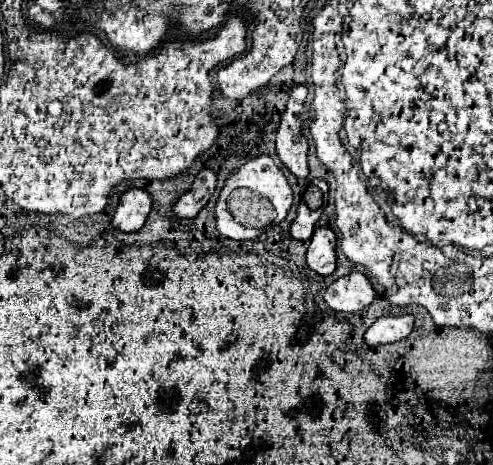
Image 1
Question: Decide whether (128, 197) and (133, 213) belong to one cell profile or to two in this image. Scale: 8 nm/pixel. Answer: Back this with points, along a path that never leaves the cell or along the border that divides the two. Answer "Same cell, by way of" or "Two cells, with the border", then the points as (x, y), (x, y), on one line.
Same cell, by way of (133, 205)

